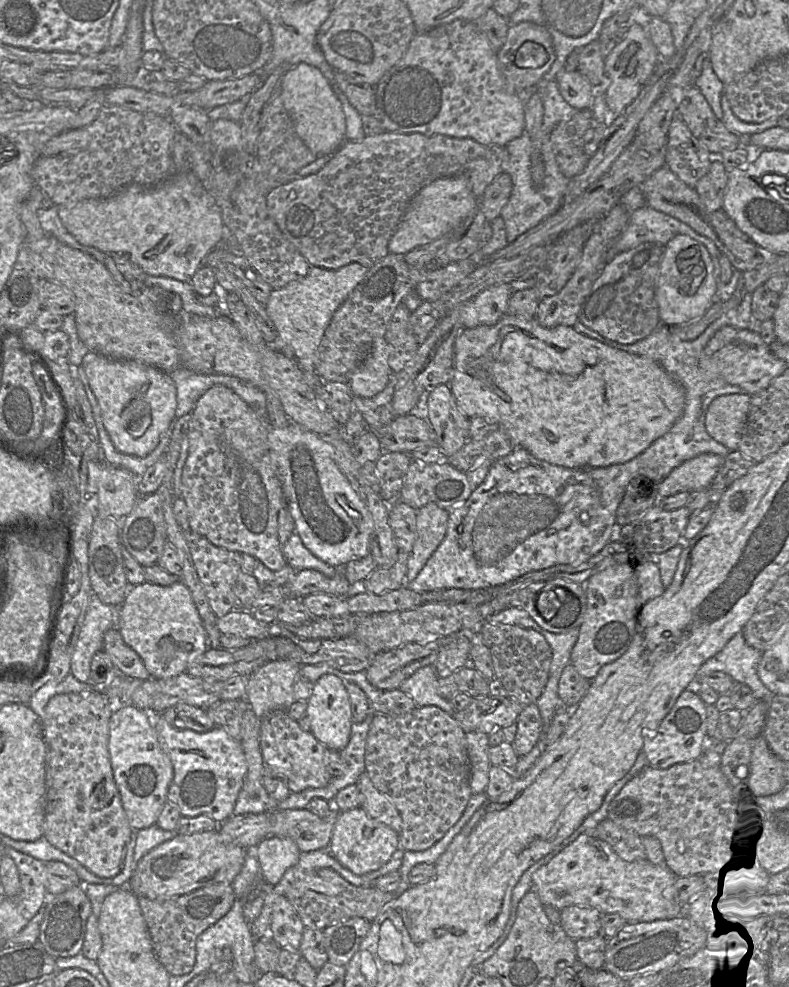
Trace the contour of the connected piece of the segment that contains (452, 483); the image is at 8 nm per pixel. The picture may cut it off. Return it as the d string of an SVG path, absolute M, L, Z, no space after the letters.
M413 460L405 474L399 500L415 510L428 503L435 503L440 508L448 511L455 503L468 499L472 491L473 489L465 472L450 465L448 462L424 463Z

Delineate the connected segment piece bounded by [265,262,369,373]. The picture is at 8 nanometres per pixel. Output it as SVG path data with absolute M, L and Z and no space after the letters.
M356 262L338 269L311 267L305 277L282 288L273 289L265 305L265 310L277 332L277 338L271 346L293 359L303 372L316 373L318 346L334 312L368 270L368 267Z

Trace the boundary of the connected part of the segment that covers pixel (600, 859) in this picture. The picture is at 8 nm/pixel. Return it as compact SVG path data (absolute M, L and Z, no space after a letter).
M584 832L570 844L556 850L556 854L533 873L532 889L544 906L552 906L559 911L577 905L596 909L601 914L616 913L627 923L637 923L672 919L685 913L686 906L677 903L674 897L673 885L677 878L666 866L652 864L646 859L624 861L607 842Z

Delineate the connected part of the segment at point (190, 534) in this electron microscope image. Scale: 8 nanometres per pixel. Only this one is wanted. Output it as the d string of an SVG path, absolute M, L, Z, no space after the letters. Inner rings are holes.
M190 528L184 530L184 536L188 542L195 568L209 604L217 618L228 614L236 608L242 608L233 592L233 585L237 577L240 573L244 572L242 568L242 554L215 546L207 538Z

